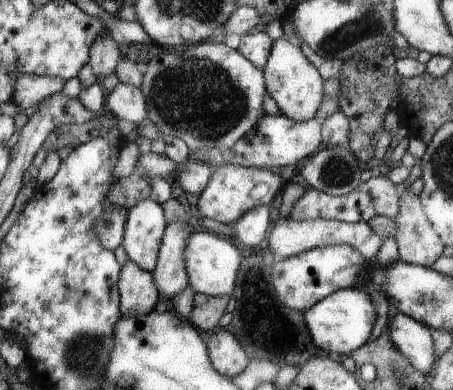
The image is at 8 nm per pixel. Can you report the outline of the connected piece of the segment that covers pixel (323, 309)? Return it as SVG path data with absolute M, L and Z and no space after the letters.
M344 288L322 299L312 309L303 313L311 333L311 341L319 351L349 355L364 346L376 319L372 300L368 291L358 288Z

